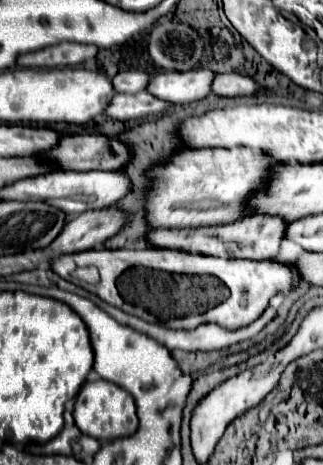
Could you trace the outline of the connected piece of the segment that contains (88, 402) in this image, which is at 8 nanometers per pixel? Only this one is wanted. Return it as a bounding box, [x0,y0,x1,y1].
[73,379,137,441]

